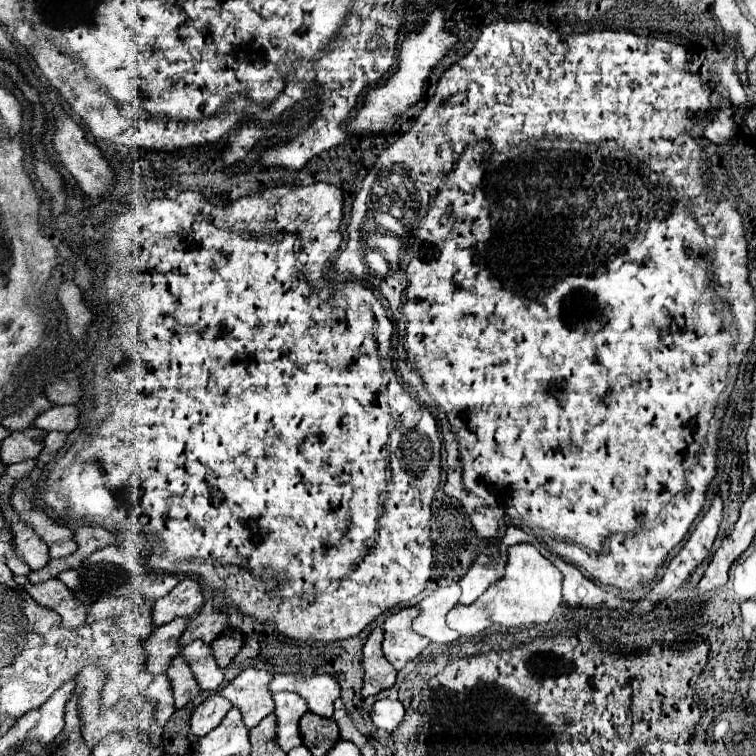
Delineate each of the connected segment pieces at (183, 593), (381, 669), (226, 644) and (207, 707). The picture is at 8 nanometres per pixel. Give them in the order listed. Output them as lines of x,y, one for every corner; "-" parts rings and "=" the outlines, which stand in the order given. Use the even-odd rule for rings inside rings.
197,580
179,582
167,596
159,598
153,606
153,620
157,626
171,622
177,616
197,616
205,604
205,596
=
373,628
369,634
365,646
363,646
363,668
365,668
365,680
379,682
379,690
387,690
395,684
397,670
391,668
391,664
385,660
381,644
383,644
383,628
=
229,628
229,632
223,632
217,640
213,640
213,652
217,658
217,664
221,668
227,668
229,662
239,654
243,646
243,636
239,630
=
211,694
207,696
205,702
201,702
197,706
197,710
191,716
191,730
195,736
205,736
209,734
213,728
217,728
217,724
221,724
223,716
229,712
233,704
229,700
225,700
221,694

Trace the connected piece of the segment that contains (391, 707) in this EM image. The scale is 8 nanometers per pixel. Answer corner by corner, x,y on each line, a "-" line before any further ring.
383,698
383,700
377,700
373,710
371,710
371,720
377,728
383,728
387,732
393,732
401,720
405,716
405,708
399,700
389,700
389,698

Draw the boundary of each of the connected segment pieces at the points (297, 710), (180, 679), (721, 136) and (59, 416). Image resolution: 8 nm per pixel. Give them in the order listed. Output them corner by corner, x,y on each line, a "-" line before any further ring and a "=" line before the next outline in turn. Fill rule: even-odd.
295,692
273,694
273,700
275,700
277,728
279,728
277,742
285,752
289,752
291,748
303,744
301,732
299,732
299,720
309,710
309,706
307,706
307,700
=
177,656
173,660
171,668
167,670
167,676
171,678
173,696
175,696
175,708
177,710
187,706
201,692
201,688
197,688
197,680
195,680
189,664
185,664
185,660
181,660
181,656
=
717,110
711,124
705,130
705,138
711,140
713,144
723,144
731,142
735,136
735,118
731,110
=
53,406
51,410
43,412
41,416
37,416
35,420
35,428
41,430
63,430
63,432
73,432
79,424
79,408
77,406

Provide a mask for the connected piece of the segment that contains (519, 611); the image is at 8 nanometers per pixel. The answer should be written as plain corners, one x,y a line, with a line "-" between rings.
531,544
511,546
505,576
489,586
489,590
477,602
469,606
455,606
447,614
447,624
463,636
475,636
491,624
501,624
505,628
523,624
547,624
563,601
562,581
561,572
557,572
557,568
553,568
553,564
541,556
537,548

